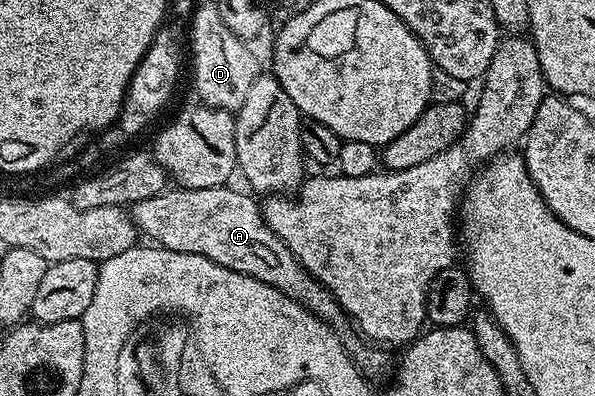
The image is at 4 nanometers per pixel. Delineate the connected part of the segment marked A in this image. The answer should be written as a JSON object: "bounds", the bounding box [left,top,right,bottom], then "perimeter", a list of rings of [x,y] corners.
{"bounds":[129,185,388,376],"perimeter":[[[231,185],[213,189],[168,189],[145,201],[130,204],[129,214],[140,236],[148,235],[154,246],[177,253],[204,255],[209,261],[217,261],[217,265],[225,265],[225,269],[265,281],[265,285],[273,285],[273,289],[296,299],[302,307],[309,309],[309,313],[335,330],[343,340],[344,349],[368,376],[381,374],[387,367],[388,352],[364,341],[354,330],[347,331],[349,320],[337,300],[300,265],[297,257],[293,257],[289,245],[269,229],[263,219],[262,206],[243,191],[234,191]]]}

